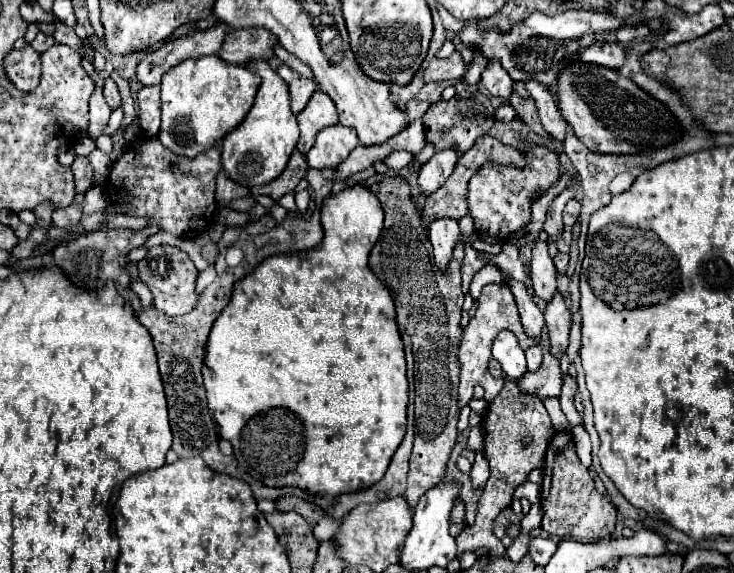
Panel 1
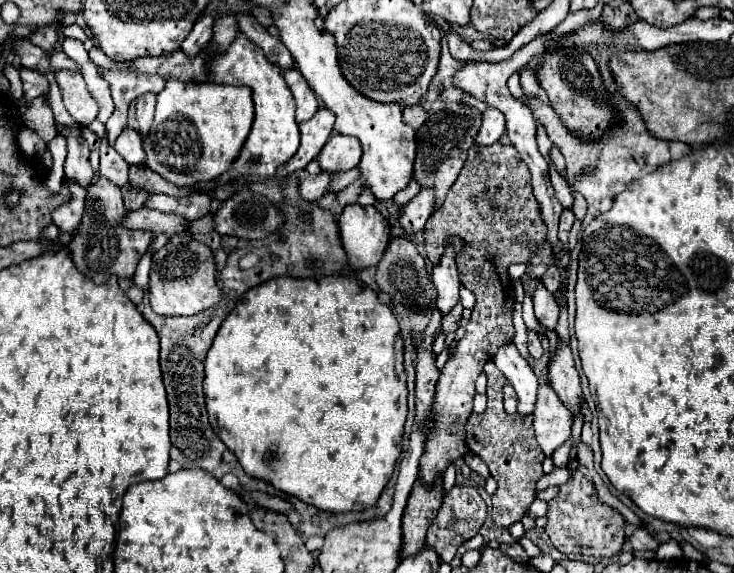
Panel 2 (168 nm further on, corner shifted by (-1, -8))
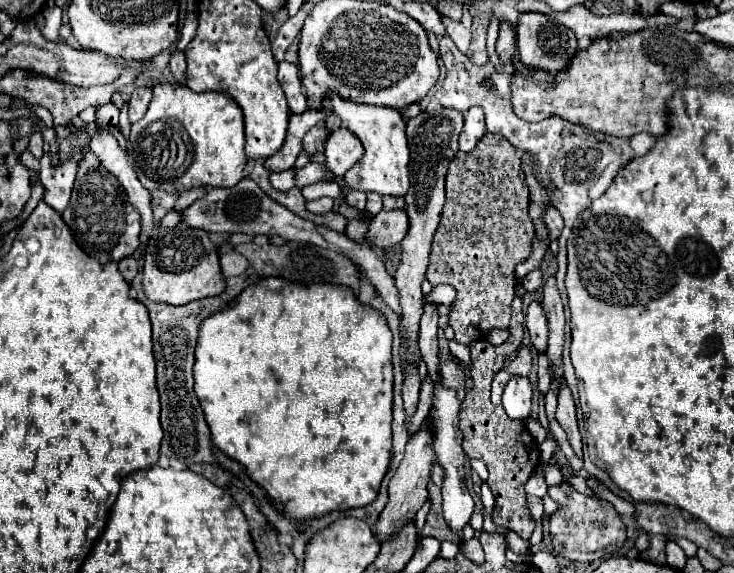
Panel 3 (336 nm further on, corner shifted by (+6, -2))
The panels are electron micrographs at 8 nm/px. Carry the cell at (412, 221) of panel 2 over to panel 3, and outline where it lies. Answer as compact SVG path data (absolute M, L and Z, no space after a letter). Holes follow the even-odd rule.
M406 209L380 211L370 225L368 241L374 243L376 247L394 247L406 237L408 227L410 223Z

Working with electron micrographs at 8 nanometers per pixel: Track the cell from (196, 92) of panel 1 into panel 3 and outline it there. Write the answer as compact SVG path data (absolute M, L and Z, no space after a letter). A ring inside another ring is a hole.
M160 83L152 87L152 101L142 121L132 123L130 149L134 151L138 167L156 183L174 185L176 189L192 187L232 187L242 179L246 165L244 155L244 115L236 101L218 91L196 93L186 85Z

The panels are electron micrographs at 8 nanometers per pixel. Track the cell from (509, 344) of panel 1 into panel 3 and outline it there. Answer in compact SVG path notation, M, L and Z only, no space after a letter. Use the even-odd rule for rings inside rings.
M512 375L508 381L504 395L502 395L502 407L512 419L524 421L530 415L532 405L532 383L528 377Z

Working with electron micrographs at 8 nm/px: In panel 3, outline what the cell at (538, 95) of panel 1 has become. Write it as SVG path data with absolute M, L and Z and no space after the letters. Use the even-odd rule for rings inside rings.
M502 23L500 37L496 41L496 53L504 65L512 65L512 57L516 55L516 35L508 23Z

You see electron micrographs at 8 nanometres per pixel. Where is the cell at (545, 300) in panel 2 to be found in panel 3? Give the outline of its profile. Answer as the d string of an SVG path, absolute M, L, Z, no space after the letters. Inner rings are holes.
M532 301L526 311L526 329L530 333L530 343L538 351L546 351L548 343L548 321L542 311L542 305L538 301Z

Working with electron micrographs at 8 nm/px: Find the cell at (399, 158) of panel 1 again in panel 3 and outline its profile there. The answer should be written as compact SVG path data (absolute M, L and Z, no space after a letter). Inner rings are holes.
M310 161L306 167L302 169L296 169L296 185L298 189L302 189L304 185L310 185L310 183L320 183L320 181L334 181L334 173L322 165L322 163L314 163Z

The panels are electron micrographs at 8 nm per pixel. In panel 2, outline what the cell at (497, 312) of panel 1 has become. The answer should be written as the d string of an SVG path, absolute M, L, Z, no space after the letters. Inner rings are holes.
M503 143L489 147L473 145L443 207L433 213L425 225L425 249L433 265L439 263L449 237L465 241L465 251L457 253L455 263L463 287L471 289L475 295L475 307L465 335L457 341L457 353L447 361L439 385L435 387L435 401L431 405L433 419L419 463L419 479L425 487L431 487L433 481L445 473L449 463L455 463L467 453L465 423L473 411L475 379L483 371L483 365L491 361L497 349L509 343L515 333L511 323L515 293L507 267L511 263L527 263L531 255L543 247L545 231L539 203L531 189L531 173L517 149ZM493 203L499 205L495 213L491 213Z

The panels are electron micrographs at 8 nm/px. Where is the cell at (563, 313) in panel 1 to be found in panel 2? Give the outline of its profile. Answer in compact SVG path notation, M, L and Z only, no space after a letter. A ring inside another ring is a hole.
M559 343L557 353L549 365L549 385L555 389L563 405L573 413L581 413L583 393L581 393L581 381L573 365L571 349L567 343Z

